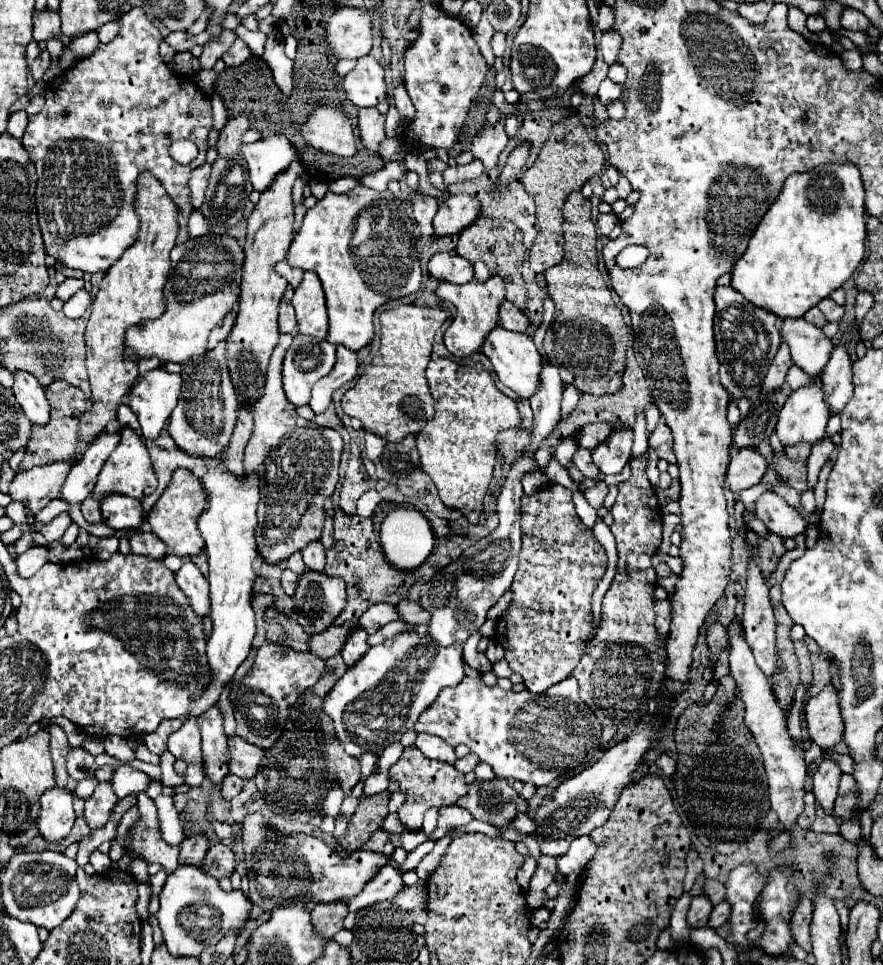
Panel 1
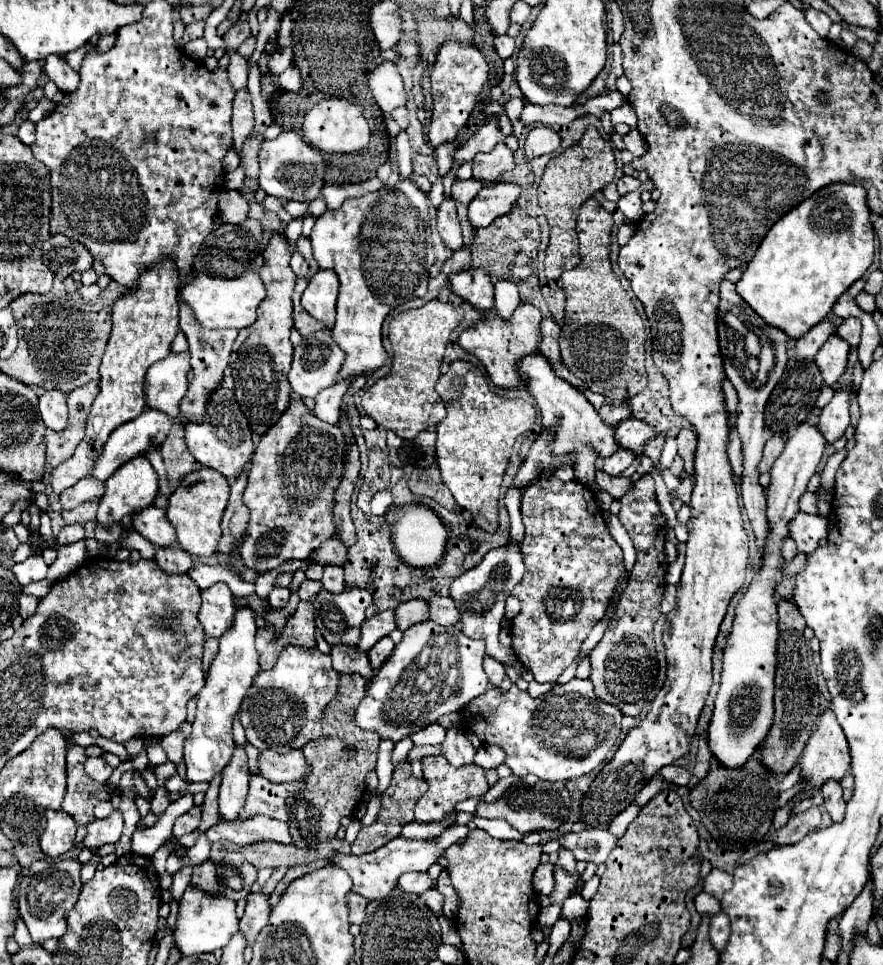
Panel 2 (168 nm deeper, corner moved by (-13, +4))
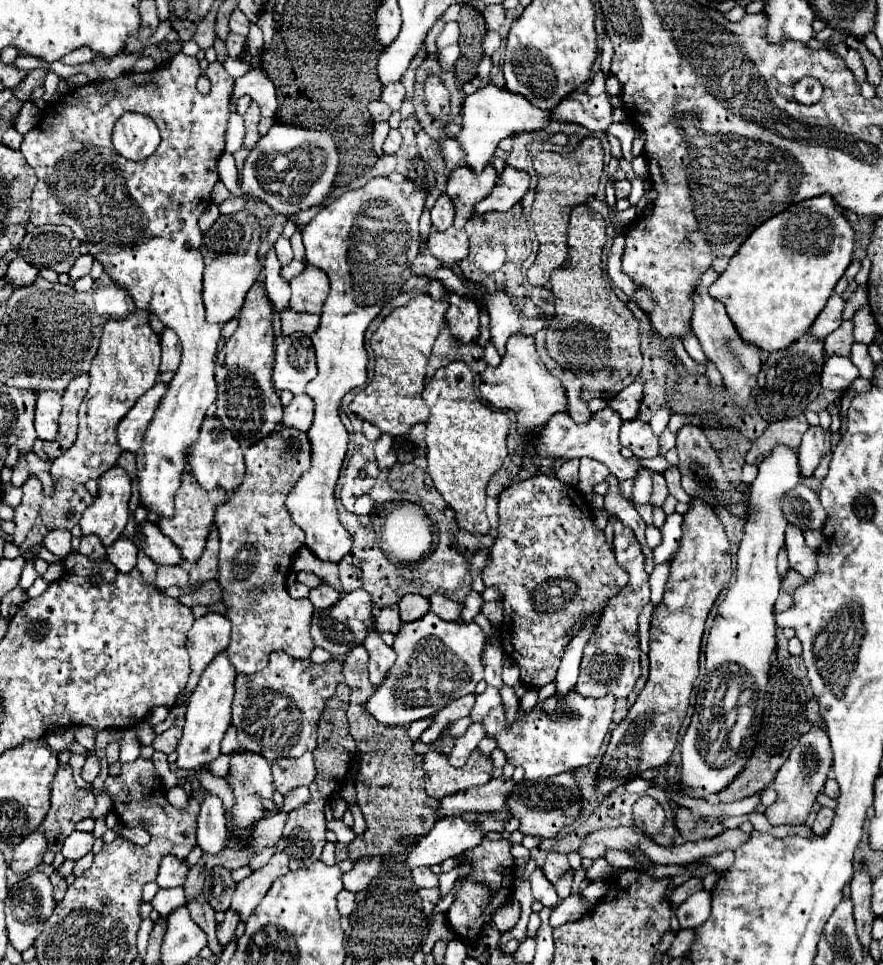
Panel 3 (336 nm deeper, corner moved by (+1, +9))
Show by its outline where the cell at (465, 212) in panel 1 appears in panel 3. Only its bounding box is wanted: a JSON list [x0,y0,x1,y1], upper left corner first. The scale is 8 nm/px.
[474,167,530,213]

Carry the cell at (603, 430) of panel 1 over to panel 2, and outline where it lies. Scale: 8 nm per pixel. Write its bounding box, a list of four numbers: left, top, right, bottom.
[616,418,654,454]

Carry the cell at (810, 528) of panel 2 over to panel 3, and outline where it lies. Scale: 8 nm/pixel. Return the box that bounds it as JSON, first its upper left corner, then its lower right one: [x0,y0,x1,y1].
[786,525,818,579]

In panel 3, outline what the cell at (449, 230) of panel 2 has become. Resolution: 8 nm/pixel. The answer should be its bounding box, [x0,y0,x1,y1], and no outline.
[428,227,468,265]

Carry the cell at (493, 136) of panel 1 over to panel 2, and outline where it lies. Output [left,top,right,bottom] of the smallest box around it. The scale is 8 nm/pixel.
[472,144,514,182]

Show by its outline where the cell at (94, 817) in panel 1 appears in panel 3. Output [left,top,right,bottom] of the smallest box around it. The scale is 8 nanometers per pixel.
[62,833,94,861]

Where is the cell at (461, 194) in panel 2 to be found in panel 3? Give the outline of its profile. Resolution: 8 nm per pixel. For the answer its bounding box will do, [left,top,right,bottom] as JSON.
[430,195,454,231]

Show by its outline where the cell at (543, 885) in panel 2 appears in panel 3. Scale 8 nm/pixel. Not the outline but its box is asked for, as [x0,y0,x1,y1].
[528,869,560,909]

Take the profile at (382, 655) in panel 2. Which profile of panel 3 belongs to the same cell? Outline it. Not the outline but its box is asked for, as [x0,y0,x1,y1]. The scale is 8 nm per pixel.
[364,631,396,687]

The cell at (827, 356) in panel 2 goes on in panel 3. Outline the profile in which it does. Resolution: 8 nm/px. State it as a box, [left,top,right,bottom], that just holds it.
[822,357,860,391]

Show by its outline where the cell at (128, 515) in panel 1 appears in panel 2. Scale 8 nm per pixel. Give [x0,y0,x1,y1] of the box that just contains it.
[132,506,178,546]

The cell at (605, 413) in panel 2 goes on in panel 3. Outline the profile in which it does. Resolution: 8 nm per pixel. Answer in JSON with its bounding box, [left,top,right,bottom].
[608,379,644,421]

